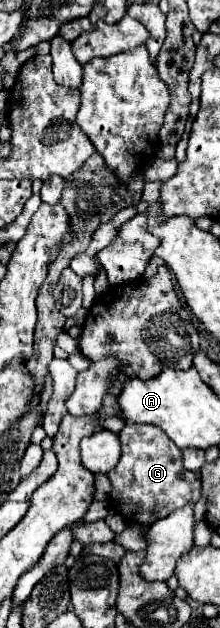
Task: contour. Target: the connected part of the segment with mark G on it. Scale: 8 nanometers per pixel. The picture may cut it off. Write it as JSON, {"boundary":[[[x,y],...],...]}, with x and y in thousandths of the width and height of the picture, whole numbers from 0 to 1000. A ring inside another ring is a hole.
{"boundary":[[[573,674],[536,689],[555,705],[555,725],[536,740],[491,750],[509,769],[500,804],[573,826],[618,833],[691,833],[718,823],[836,807],[845,801],[891,801],[918,785],[918,772],[873,750],[827,744],[827,718],[782,709],[736,683],[664,674]]]}

